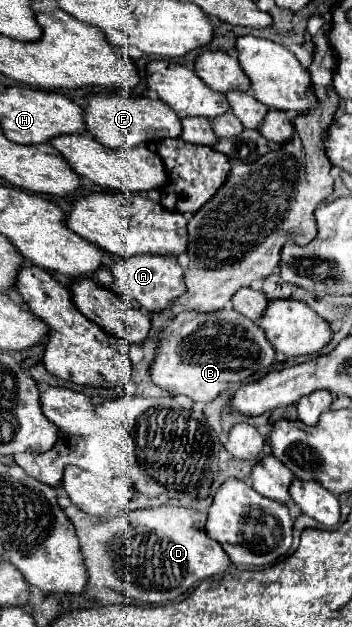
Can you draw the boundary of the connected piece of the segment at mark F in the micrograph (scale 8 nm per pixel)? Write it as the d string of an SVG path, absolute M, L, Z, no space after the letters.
M96 94L88 96L86 108L86 130L106 148L136 148L162 138L180 138L182 124L176 112L162 100L150 98L124 98L118 94Z

